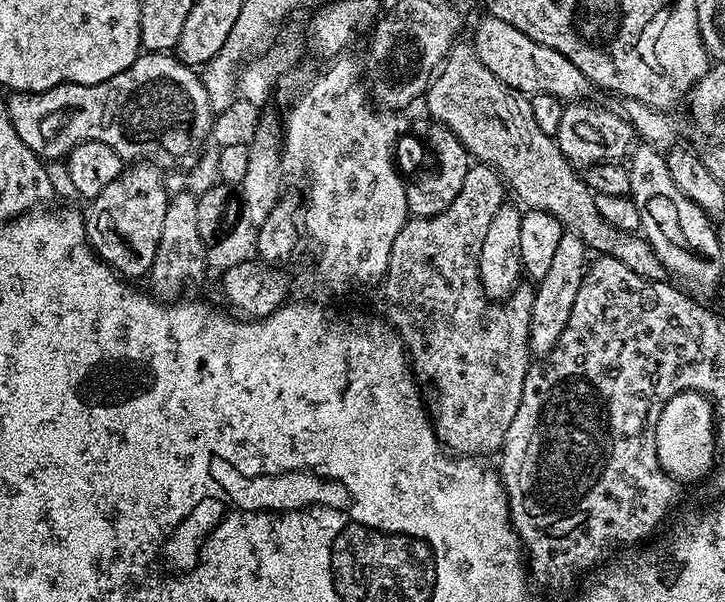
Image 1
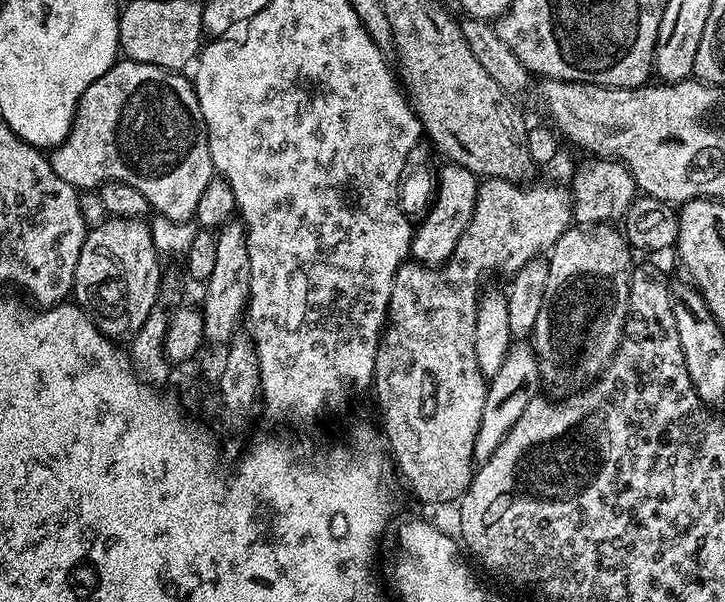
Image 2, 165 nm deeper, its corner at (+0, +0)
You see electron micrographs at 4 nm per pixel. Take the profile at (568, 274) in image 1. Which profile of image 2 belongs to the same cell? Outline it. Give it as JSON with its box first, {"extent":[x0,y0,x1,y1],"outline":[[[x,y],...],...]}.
{"extent":[473,342,540,461],"outline":[[[528,342],[513,343],[506,354],[506,362],[502,362],[501,368],[498,369],[498,374],[494,374],[487,381],[488,393],[482,406],[482,422],[478,424],[478,438],[474,438],[473,461],[489,460],[494,450],[498,450],[502,438],[506,438],[514,422],[522,418],[522,410],[526,410],[540,383],[540,363],[536,361],[535,348]]]}

